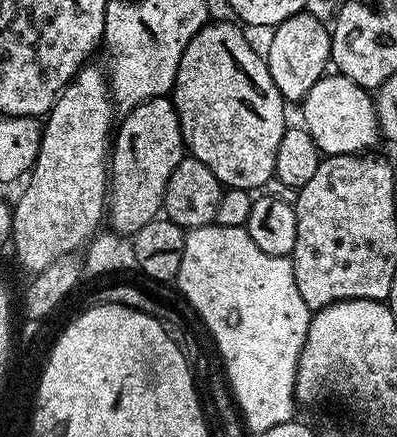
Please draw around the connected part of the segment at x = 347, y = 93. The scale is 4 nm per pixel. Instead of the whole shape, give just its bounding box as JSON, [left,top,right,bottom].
[299,74,379,156]

